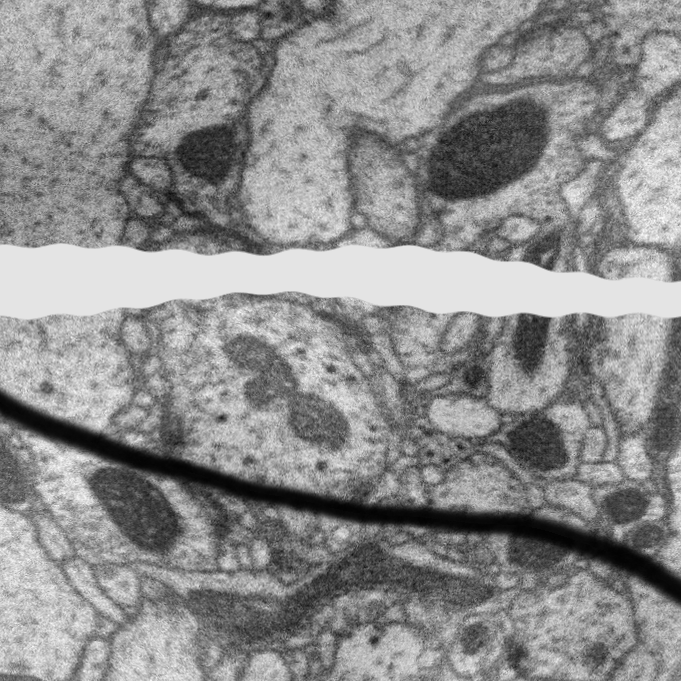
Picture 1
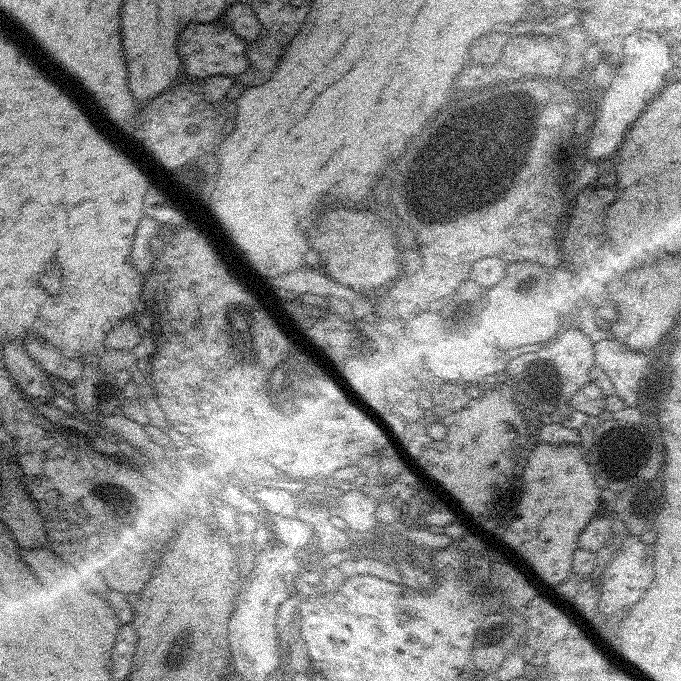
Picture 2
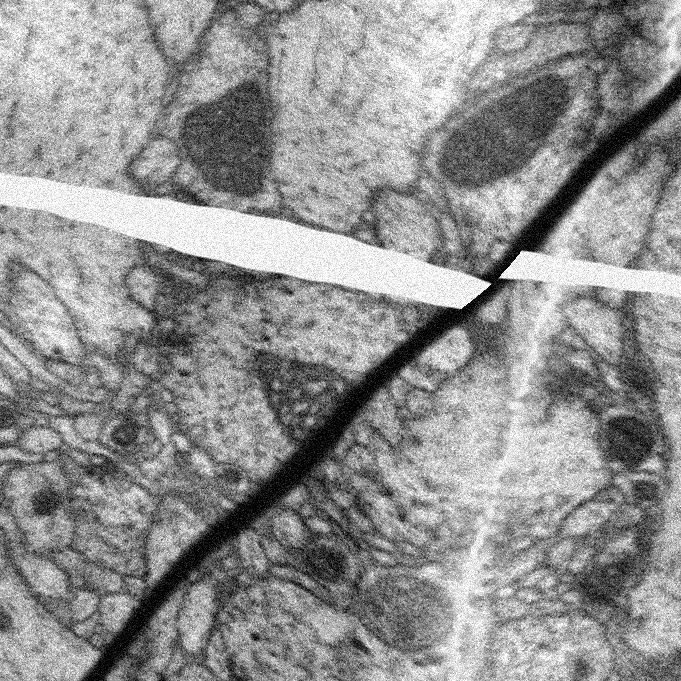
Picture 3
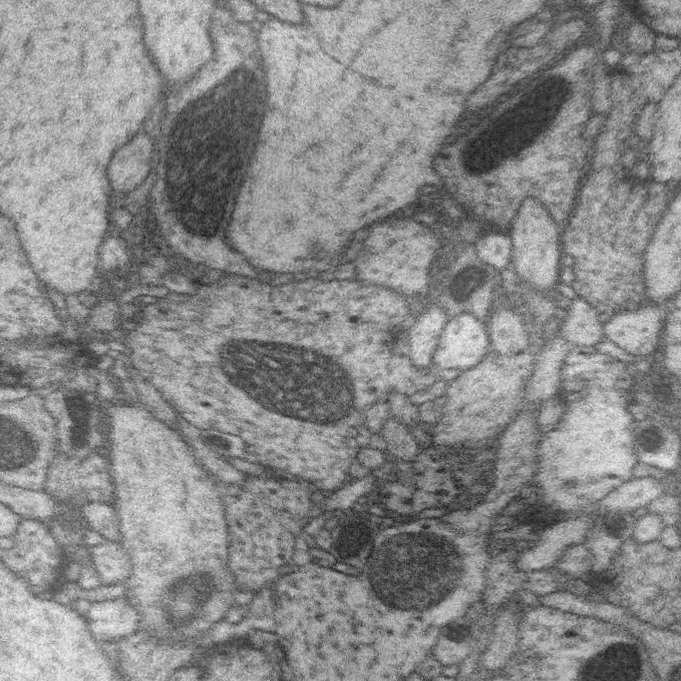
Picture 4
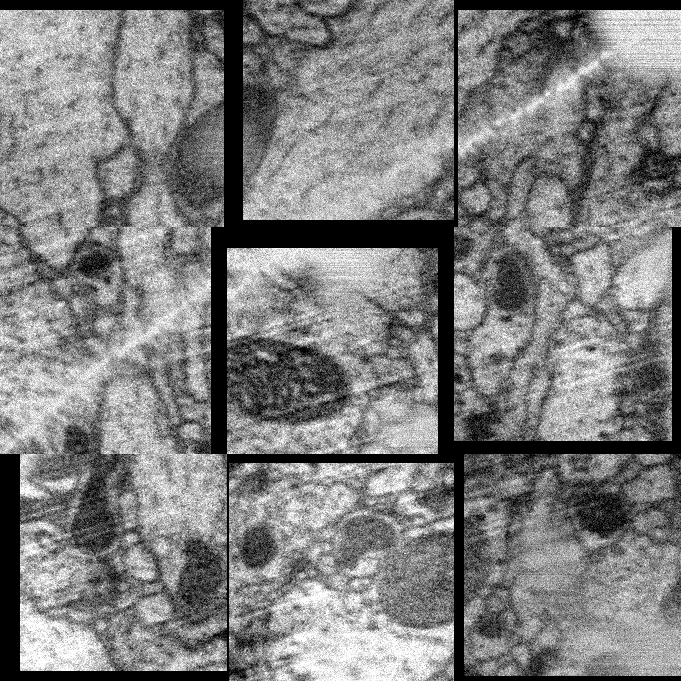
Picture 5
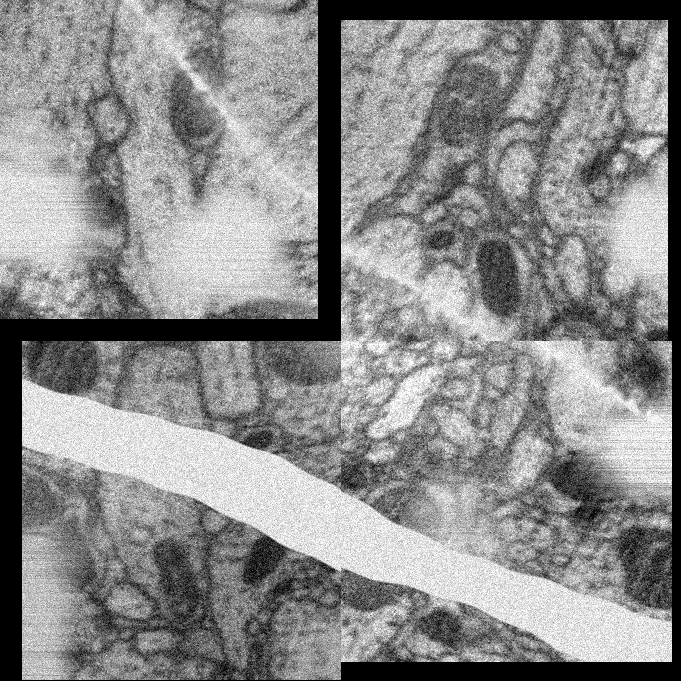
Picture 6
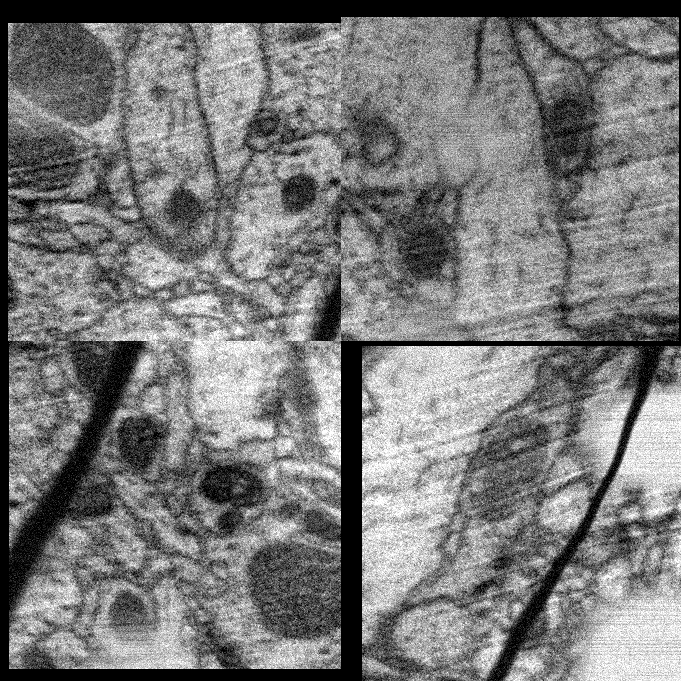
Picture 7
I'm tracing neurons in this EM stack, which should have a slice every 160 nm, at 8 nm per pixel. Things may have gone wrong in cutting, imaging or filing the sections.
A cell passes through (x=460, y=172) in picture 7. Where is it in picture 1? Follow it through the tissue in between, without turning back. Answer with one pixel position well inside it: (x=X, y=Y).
(x=151, y=170)

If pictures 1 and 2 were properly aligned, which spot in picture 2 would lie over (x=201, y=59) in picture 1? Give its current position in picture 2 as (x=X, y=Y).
(x=175, y=119)

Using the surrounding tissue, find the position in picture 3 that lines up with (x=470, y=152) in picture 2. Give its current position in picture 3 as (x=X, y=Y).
(x=490, y=140)

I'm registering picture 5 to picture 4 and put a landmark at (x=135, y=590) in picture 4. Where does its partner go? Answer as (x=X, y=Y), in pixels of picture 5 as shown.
(x=153, y=596)

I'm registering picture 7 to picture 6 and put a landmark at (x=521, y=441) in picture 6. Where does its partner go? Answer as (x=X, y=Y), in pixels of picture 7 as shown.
(x=167, y=463)

